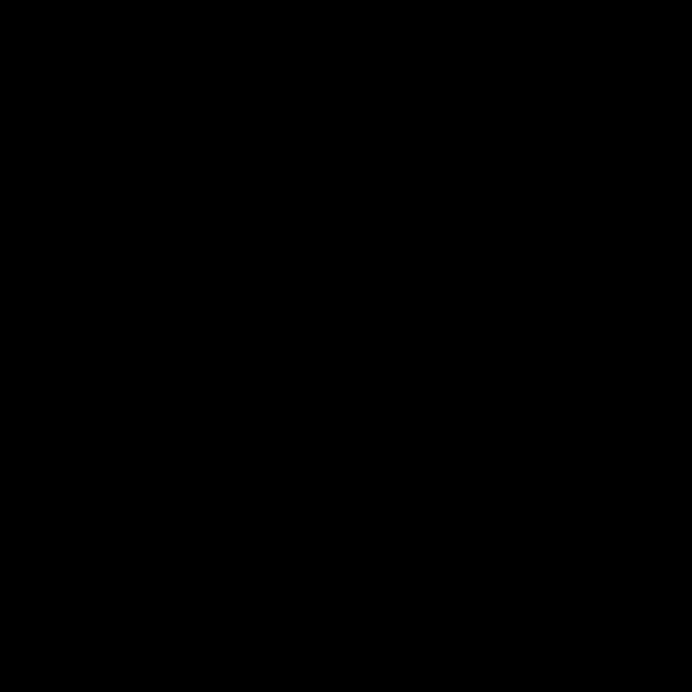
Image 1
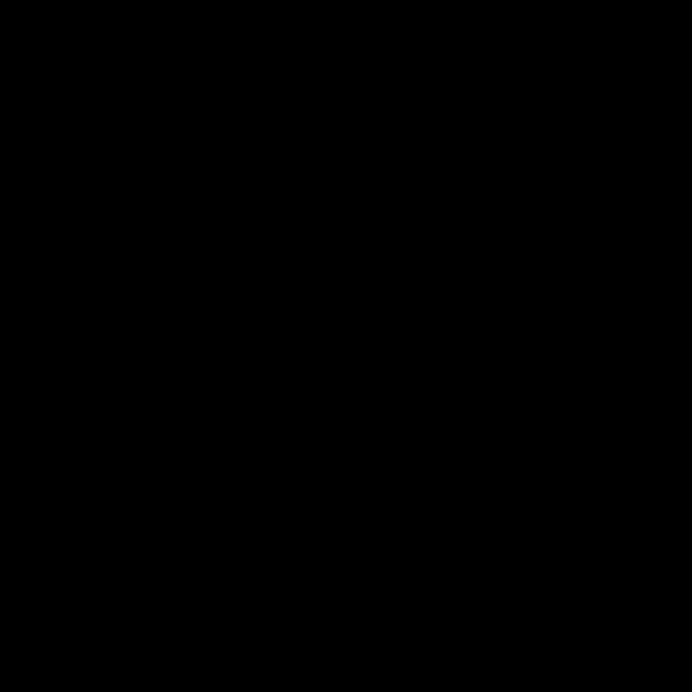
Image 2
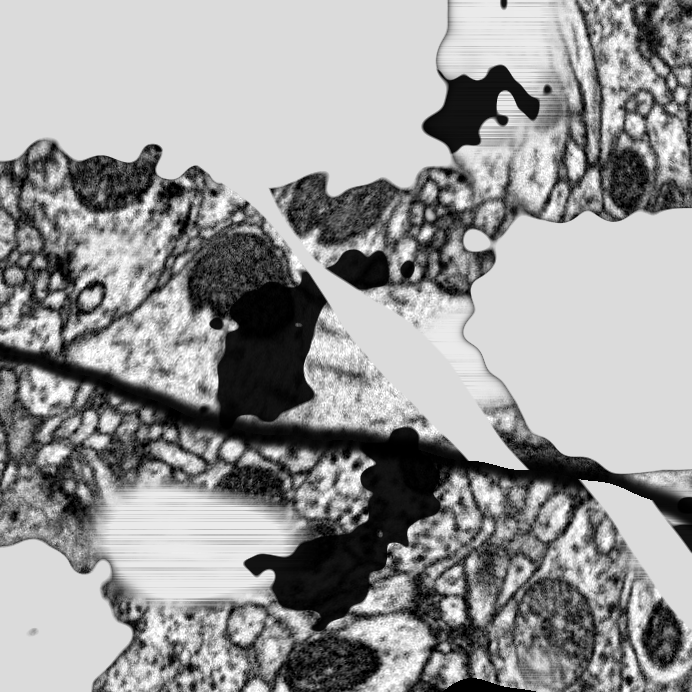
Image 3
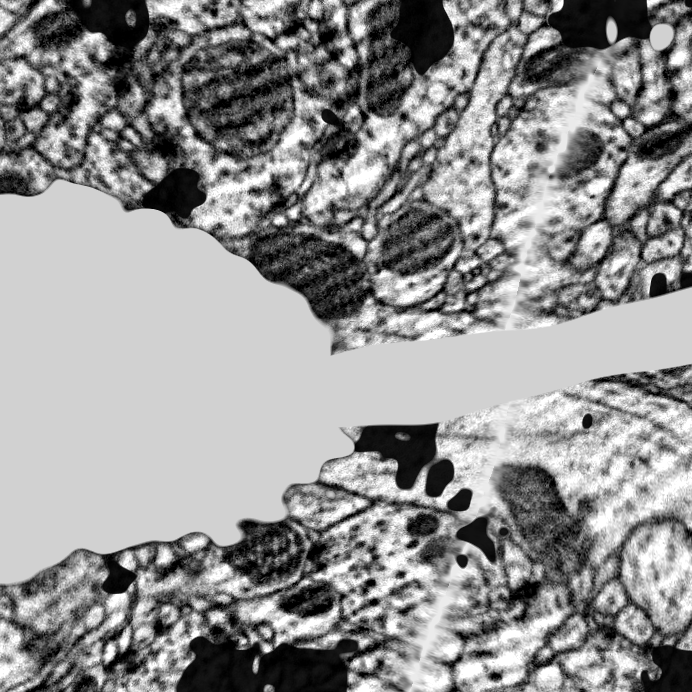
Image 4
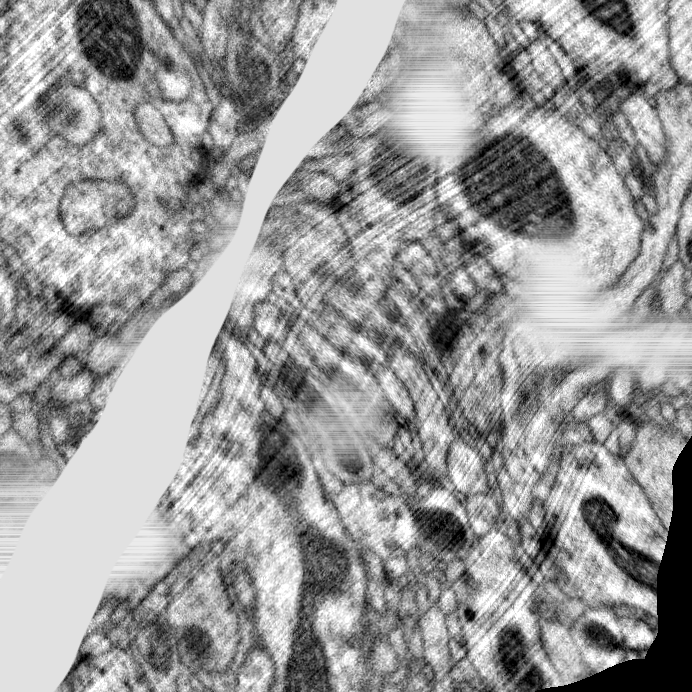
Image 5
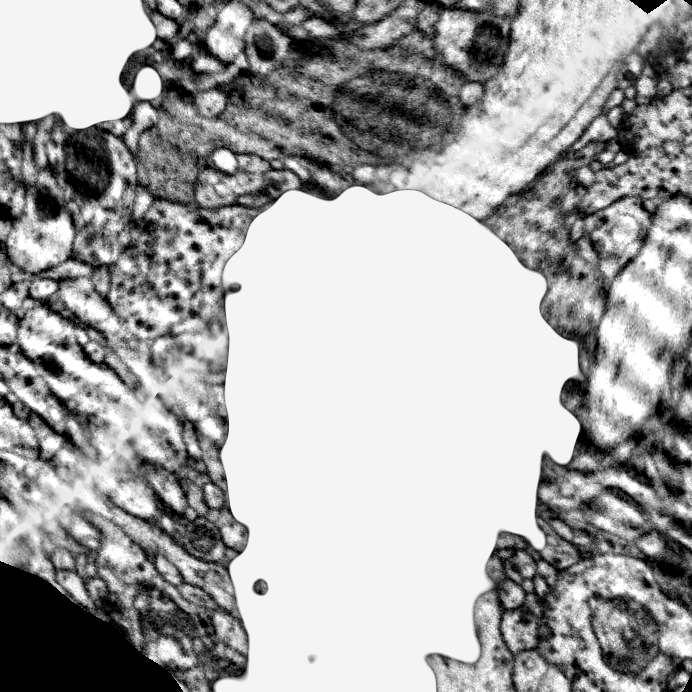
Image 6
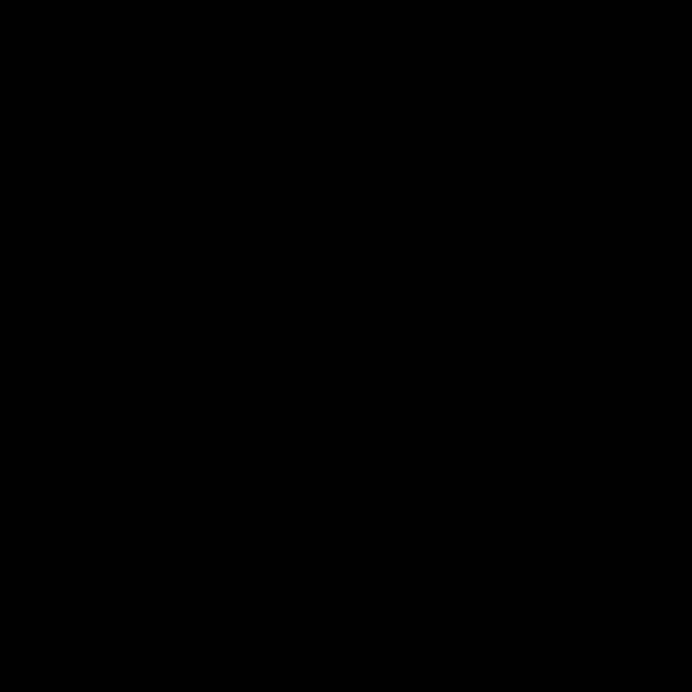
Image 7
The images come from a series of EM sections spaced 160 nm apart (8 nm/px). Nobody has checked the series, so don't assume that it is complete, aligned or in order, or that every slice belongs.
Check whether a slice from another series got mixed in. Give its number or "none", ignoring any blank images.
5

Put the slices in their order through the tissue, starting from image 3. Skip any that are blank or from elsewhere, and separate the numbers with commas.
3, 4, 6

